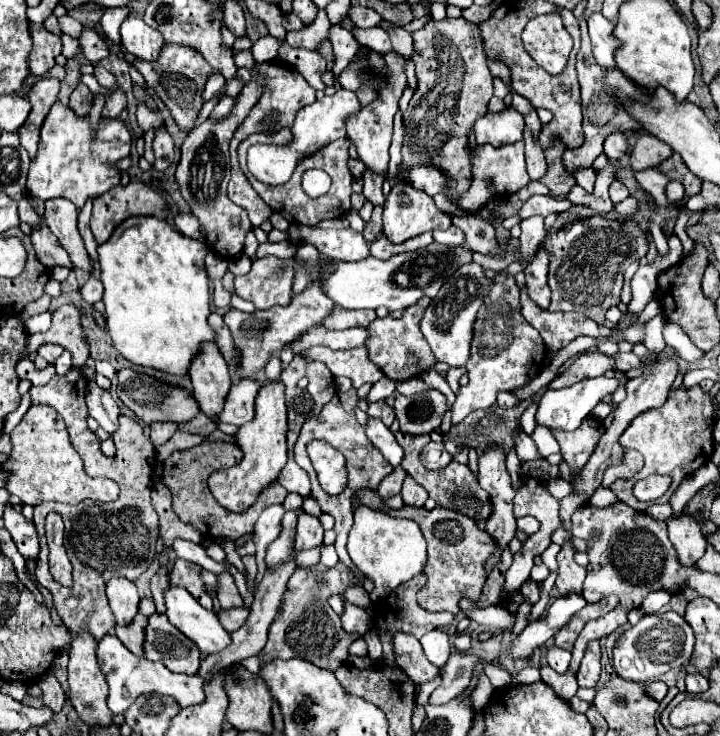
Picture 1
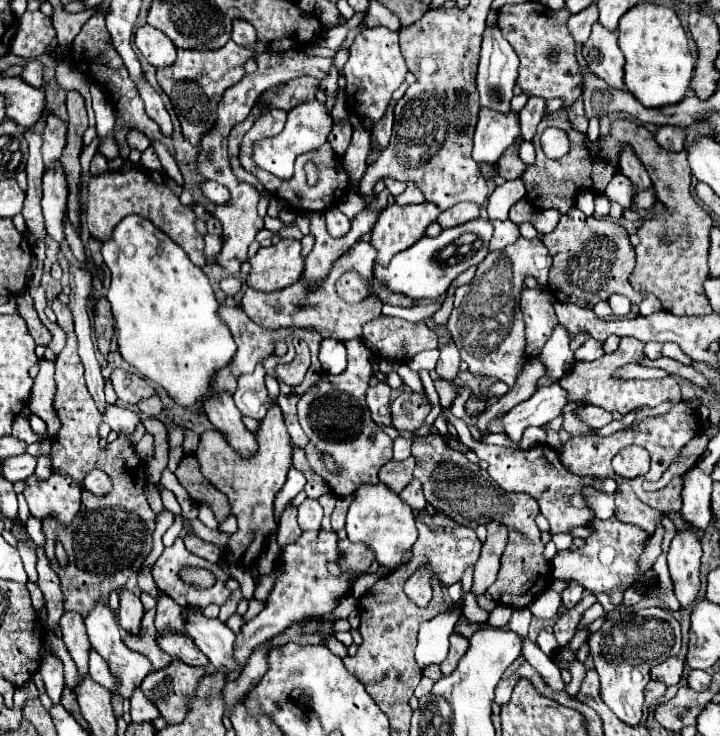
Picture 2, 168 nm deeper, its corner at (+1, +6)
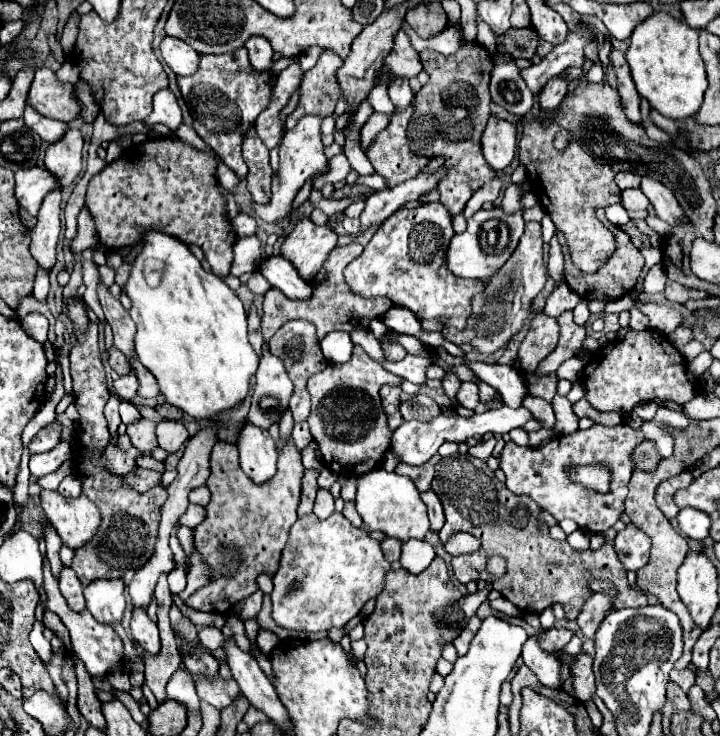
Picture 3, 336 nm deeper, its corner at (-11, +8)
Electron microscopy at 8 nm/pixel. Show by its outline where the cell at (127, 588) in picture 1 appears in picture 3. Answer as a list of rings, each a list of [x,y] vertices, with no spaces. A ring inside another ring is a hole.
[[[136,608],[132,612],[132,634],[144,650],[148,650],[152,654],[156,654],[160,650],[158,626],[156,626],[156,622],[150,620],[146,608]]]

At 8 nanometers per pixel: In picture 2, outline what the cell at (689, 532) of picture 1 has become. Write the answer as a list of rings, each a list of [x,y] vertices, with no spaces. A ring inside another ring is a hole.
[[[678,532],[668,550],[668,570],[680,608],[690,606],[700,590],[700,540],[692,532]]]

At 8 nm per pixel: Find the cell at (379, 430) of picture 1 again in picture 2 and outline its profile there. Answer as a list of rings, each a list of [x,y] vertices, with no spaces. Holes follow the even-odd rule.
[[[398,438],[394,440],[394,460],[404,460],[410,456],[410,446],[412,446],[412,440],[410,438]]]

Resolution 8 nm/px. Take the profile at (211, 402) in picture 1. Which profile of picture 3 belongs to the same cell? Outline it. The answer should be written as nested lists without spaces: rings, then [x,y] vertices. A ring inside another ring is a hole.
[[[244,424],[238,432],[236,448],[240,452],[242,470],[256,482],[262,484],[276,474],[278,448],[268,430],[260,430],[254,424]]]

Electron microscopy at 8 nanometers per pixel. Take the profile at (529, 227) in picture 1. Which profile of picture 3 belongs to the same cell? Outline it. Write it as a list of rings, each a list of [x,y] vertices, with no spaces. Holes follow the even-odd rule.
[[[528,222],[518,242],[518,248],[508,258],[508,264],[504,264],[500,272],[494,272],[488,280],[484,280],[484,292],[478,292],[472,298],[472,316],[468,318],[466,328],[464,330],[444,328],[442,336],[456,346],[470,344],[474,350],[482,354],[494,354],[496,350],[504,348],[516,334],[522,332],[532,312],[532,300],[544,288],[546,280],[548,270],[544,260],[542,230],[538,222]]]

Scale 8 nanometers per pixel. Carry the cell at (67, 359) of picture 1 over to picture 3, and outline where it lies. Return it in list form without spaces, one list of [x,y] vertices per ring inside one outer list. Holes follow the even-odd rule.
[[[30,295],[23,298],[20,306],[16,308],[14,311],[18,319],[23,318],[30,312],[40,312],[41,314],[44,314],[44,316],[46,316],[46,318],[48,318],[49,321],[48,341],[53,343],[53,341],[56,338],[53,329],[55,328],[56,319],[49,310],[49,307],[46,302],[41,303],[37,301],[33,295]]]

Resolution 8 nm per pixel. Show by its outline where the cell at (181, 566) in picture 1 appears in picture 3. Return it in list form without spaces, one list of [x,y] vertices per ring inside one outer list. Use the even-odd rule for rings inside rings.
[[[292,438],[278,452],[276,476],[272,476],[272,480],[266,480],[264,484],[252,484],[252,480],[248,480],[248,476],[244,474],[244,470],[238,464],[238,450],[232,442],[220,440],[214,444],[212,454],[210,454],[210,466],[212,466],[212,474],[208,478],[208,488],[212,492],[212,498],[210,498],[210,504],[206,506],[206,514],[208,514],[206,520],[194,528],[194,542],[196,542],[196,550],[202,554],[204,562],[208,562],[214,582],[210,586],[196,590],[186,600],[186,604],[194,610],[226,614],[234,604],[238,604],[240,600],[248,598],[250,594],[254,594],[258,590],[256,576],[260,572],[268,572],[268,574],[276,572],[276,568],[280,564],[280,552],[284,550],[284,546],[288,542],[288,532],[290,532],[292,524],[298,520],[296,506],[300,500],[300,480],[304,476],[304,466],[302,466],[302,454],[294,446]]]

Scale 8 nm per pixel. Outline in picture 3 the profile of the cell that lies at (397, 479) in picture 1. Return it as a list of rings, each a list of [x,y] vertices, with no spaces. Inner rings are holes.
[[[436,454],[436,456],[432,456],[432,460],[428,460],[428,462],[422,464],[422,466],[398,464],[398,466],[396,466],[396,472],[408,476],[408,478],[416,484],[416,488],[418,488],[420,492],[424,492],[424,490],[430,488],[430,482],[432,482],[432,478],[434,478],[434,466],[438,464],[438,460],[440,460],[440,456]]]

